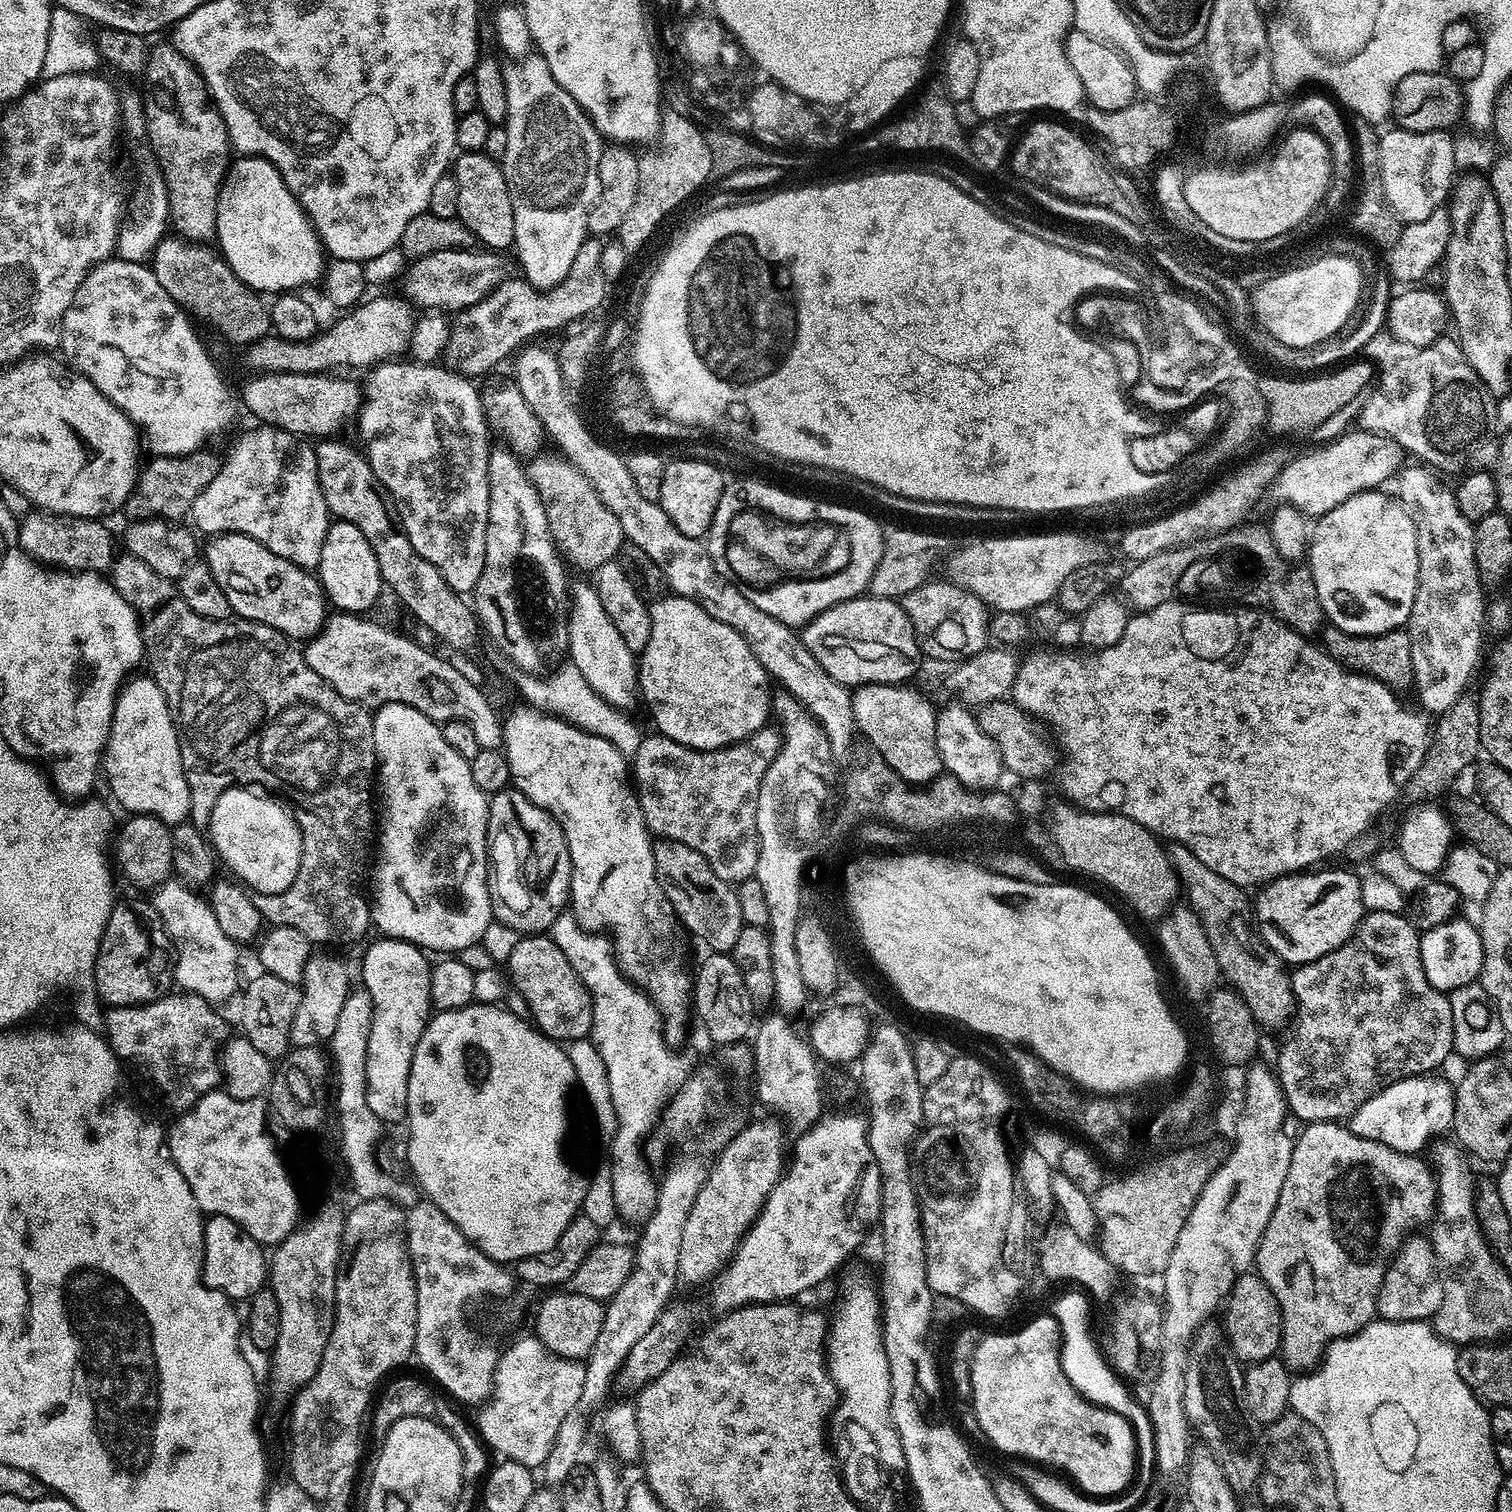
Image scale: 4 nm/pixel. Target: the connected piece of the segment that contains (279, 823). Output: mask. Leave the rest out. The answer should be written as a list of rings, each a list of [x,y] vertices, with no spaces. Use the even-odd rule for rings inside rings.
[[[246,786],[228,788],[216,800],[210,814],[208,838],[217,857],[230,866],[251,891],[264,894],[280,894],[289,888],[297,877],[298,866],[301,864],[301,830],[295,820],[295,815],[277,799],[264,795],[260,796]]]

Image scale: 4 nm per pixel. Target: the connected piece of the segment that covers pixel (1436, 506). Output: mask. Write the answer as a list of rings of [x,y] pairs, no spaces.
[[[1420,462],[1401,467],[1399,499],[1410,506],[1412,521],[1416,523],[1418,534],[1418,590],[1406,631],[1410,638],[1412,655],[1412,678],[1414,689],[1420,695],[1420,705],[1427,713],[1439,714],[1450,710],[1454,702],[1465,695],[1468,683],[1480,664],[1480,647],[1486,637],[1486,585],[1480,578],[1476,561],[1476,530],[1474,524],[1463,516],[1456,501],[1456,493],[1443,484],[1441,477],[1433,469]]]

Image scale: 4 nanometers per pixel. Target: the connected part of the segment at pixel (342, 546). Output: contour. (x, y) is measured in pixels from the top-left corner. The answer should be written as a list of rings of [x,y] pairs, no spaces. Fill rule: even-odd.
[[[336,520],[329,523],[326,542],[322,542],[322,558],[318,569],[318,579],[329,605],[333,609],[353,614],[367,613],[367,608],[376,604],[380,596],[380,588],[385,587],[382,574],[378,570],[378,558],[374,550],[370,550],[370,542],[358,526],[350,526],[350,522]]]

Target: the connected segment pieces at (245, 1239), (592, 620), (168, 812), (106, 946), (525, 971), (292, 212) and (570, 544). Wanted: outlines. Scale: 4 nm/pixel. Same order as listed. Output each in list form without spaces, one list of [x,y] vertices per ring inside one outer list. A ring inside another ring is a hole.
[[[208,1216],[204,1226],[204,1284],[226,1294],[233,1302],[247,1302],[260,1288],[265,1287],[270,1264],[265,1249],[238,1222],[225,1216]]]
[[[584,580],[571,581],[570,607],[568,610],[568,647],[567,659],[578,670],[586,682],[608,704],[621,710],[632,710],[638,702],[638,660],[622,642],[622,634],[618,634],[614,622],[610,622],[610,614],[602,608],[602,598],[595,587]]]
[[[133,675],[116,694],[102,772],[108,775],[112,796],[125,808],[125,813],[157,816],[163,824],[175,826],[185,823],[191,814],[185,753],[173,709],[168,709],[163,690],[151,675],[143,675]]]
[[[146,902],[146,904],[140,904],[137,906],[137,908],[135,908],[135,906],[132,904],[117,903],[115,907],[113,907],[110,918],[106,922],[106,930],[102,934],[102,942],[95,949],[95,952],[94,959],[96,961],[96,986],[94,991],[108,1008],[134,1008],[137,1004],[153,1004],[154,1001],[161,1000],[164,996],[169,995],[169,993],[173,991],[173,944],[167,934],[167,930],[164,928],[163,922],[156,915],[156,911],[151,903]]]
[[[521,935],[506,961],[506,975],[514,992],[517,992],[528,1003],[535,1027],[545,1036],[557,1042],[571,1042],[573,1040],[583,1040],[591,1033],[592,996],[586,990],[582,978],[578,978],[578,974],[574,974],[574,966],[570,966],[570,962],[566,962],[566,954],[562,954],[562,950],[558,950],[558,946],[552,941],[551,935]]]
[[[241,155],[236,159],[228,165],[216,203],[214,240],[220,243],[219,253],[256,293],[304,290],[300,288],[319,281],[326,271],[326,253],[316,227],[286,186],[280,171],[265,156]]]
[[[541,450],[527,461],[530,482],[538,490],[546,510],[548,529],[559,551],[580,568],[595,570],[617,559],[626,539],[618,518],[607,508],[586,475],[579,472],[565,456],[555,451]],[[621,547],[621,548],[620,548]],[[620,552],[620,553],[619,553]],[[568,555],[568,556],[567,556]]]

